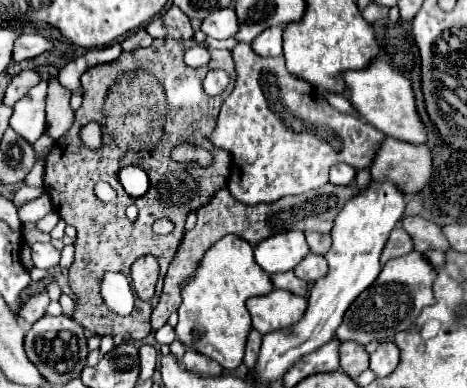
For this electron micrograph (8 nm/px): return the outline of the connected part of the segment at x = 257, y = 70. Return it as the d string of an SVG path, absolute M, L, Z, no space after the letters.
M238 43L232 49L236 63L236 81L232 93L220 107L220 117L214 133L210 135L212 145L230 151L232 155L232 175L228 179L228 191L238 203L258 205L274 203L286 195L306 193L328 183L328 171L336 163L348 163L354 169L370 167L376 147L386 137L382 131L366 123L364 119L340 113L328 105L310 83L292 75L284 65L284 55L280 57L260 57L250 45Z

